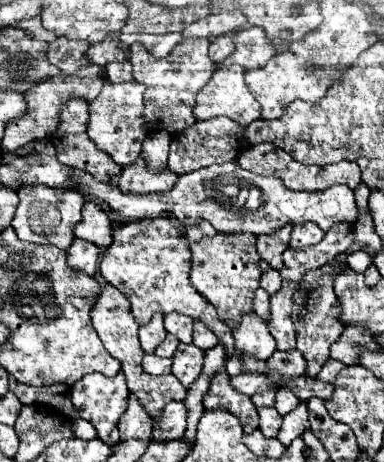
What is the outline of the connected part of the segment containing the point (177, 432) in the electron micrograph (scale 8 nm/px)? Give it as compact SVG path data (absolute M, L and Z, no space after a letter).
M170 402L154 420L154 440L178 440L182 438L182 430L186 430L186 408L182 402Z

